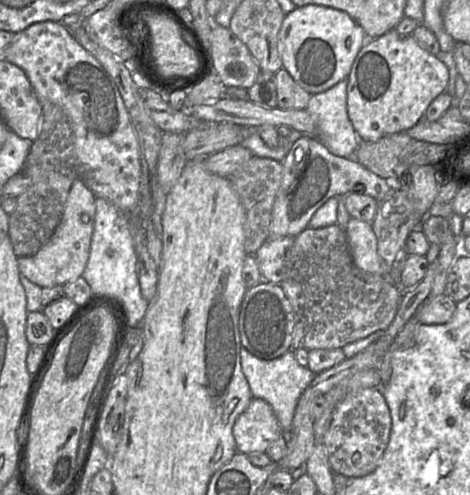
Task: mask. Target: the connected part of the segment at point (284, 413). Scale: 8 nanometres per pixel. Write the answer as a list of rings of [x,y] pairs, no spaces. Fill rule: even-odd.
[[[244,347],[240,349],[242,372],[247,379],[253,397],[263,399],[271,406],[282,430],[292,429],[292,421],[298,401],[315,378],[315,373],[307,366],[301,366],[297,362],[294,353],[295,350],[290,349],[278,358],[264,360],[257,358]]]

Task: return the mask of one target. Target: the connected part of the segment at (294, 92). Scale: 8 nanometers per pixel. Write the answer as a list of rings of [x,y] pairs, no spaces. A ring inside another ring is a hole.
[[[283,67],[275,73],[275,84],[278,108],[306,109],[312,95],[302,88]]]

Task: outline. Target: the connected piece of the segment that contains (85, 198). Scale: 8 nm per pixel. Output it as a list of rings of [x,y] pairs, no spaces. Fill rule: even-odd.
[[[77,177],[69,190],[60,222],[50,239],[35,254],[17,258],[22,275],[42,288],[64,285],[82,276],[90,253],[95,198],[93,192]]]

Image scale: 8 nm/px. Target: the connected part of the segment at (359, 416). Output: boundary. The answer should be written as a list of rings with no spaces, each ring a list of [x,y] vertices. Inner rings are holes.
[[[362,388],[345,396],[336,406],[330,426],[322,438],[332,471],[347,477],[372,473],[389,443],[391,426],[389,407],[378,388]]]

